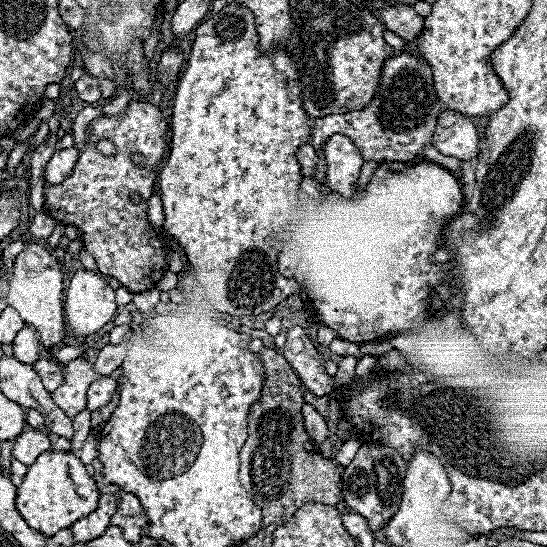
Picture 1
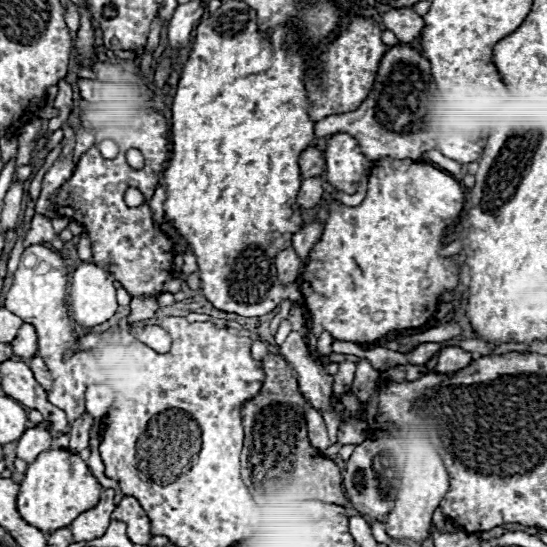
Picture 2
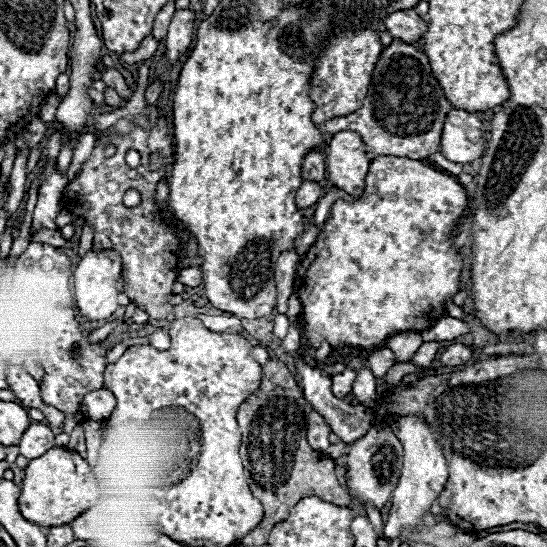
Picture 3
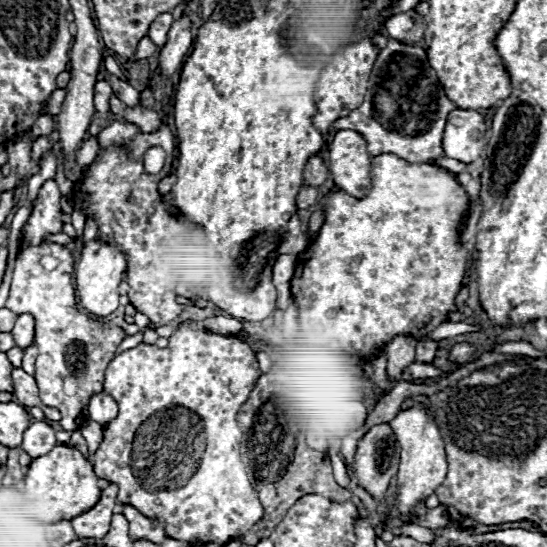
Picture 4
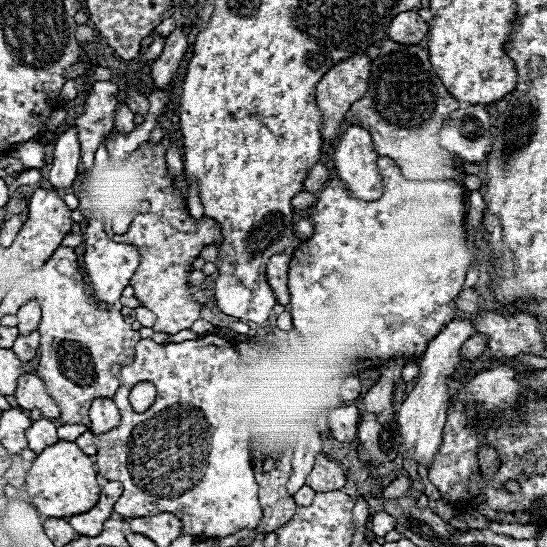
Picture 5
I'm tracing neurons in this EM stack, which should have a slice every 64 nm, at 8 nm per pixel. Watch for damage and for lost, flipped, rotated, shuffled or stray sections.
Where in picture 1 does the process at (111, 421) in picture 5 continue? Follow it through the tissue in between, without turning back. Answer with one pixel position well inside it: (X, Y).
(101, 394)

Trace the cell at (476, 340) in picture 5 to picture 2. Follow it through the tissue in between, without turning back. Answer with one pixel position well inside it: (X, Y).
(452, 359)

